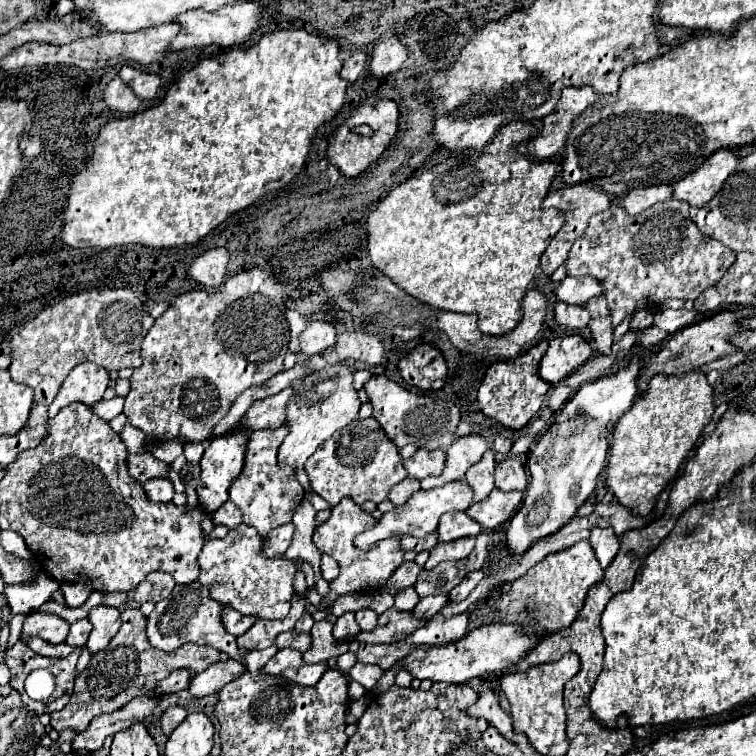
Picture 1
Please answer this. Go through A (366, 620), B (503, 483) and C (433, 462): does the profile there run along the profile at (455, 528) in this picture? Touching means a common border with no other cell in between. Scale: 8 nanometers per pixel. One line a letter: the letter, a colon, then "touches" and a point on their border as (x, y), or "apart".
A: apart
B: apart
C: apart

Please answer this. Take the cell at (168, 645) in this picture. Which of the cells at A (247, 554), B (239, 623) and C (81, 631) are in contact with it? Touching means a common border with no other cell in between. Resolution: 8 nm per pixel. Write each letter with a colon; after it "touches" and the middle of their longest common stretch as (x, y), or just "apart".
A: touches (209, 594)
B: touches (222, 624)
C: apart

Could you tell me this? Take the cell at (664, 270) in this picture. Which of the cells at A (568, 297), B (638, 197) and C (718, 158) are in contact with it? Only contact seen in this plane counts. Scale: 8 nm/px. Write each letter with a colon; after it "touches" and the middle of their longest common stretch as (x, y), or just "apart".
A: touches (590, 278)
B: touches (645, 210)
C: touches (681, 201)

